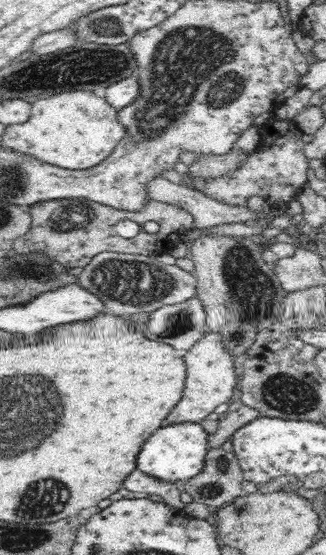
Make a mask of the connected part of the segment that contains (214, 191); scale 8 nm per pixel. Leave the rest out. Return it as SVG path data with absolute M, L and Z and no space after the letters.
M272 115L259 123L259 132L262 138L260 146L251 153L243 166L227 172L225 176L210 184L205 184L201 178L193 178L189 173L184 173L182 175L186 187L229 204L247 203L248 198L253 195L263 197L271 203L292 202L301 186L307 183L309 168L308 159L302 153L304 142L300 138L301 132L295 129L290 121L280 120Z

